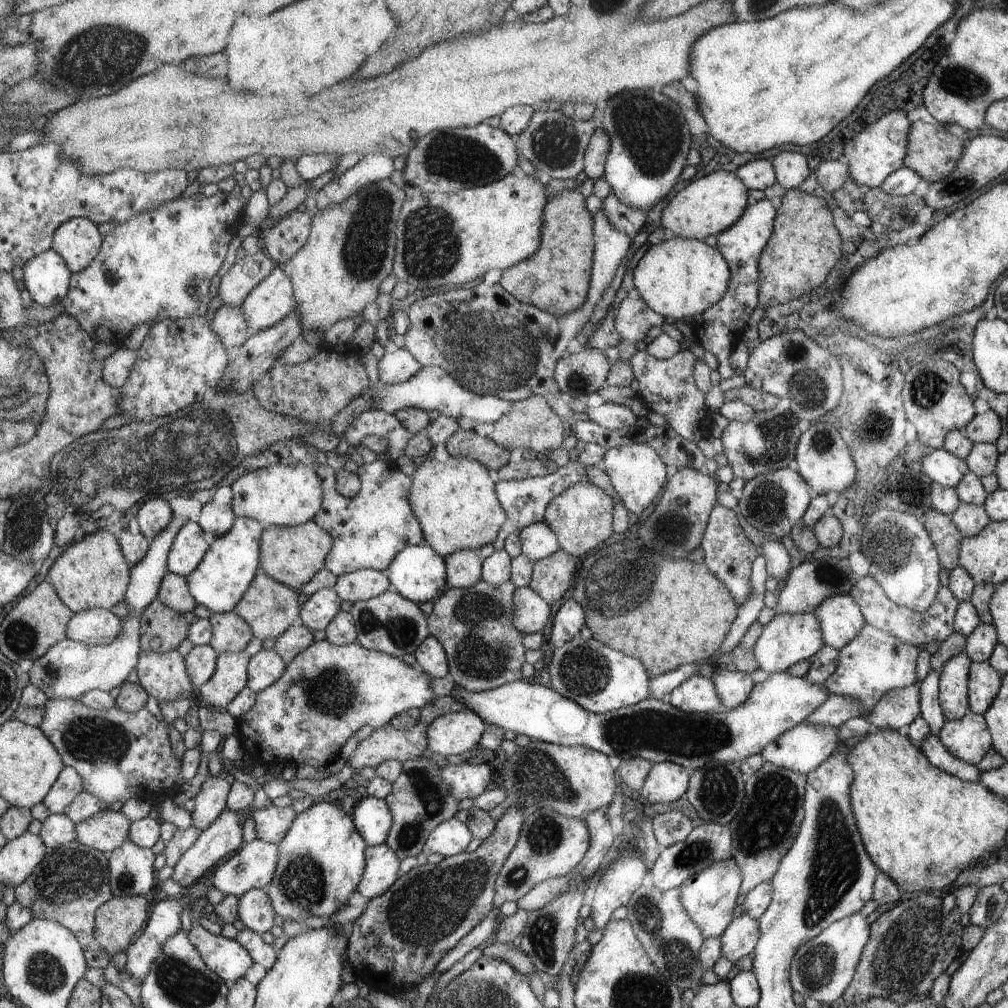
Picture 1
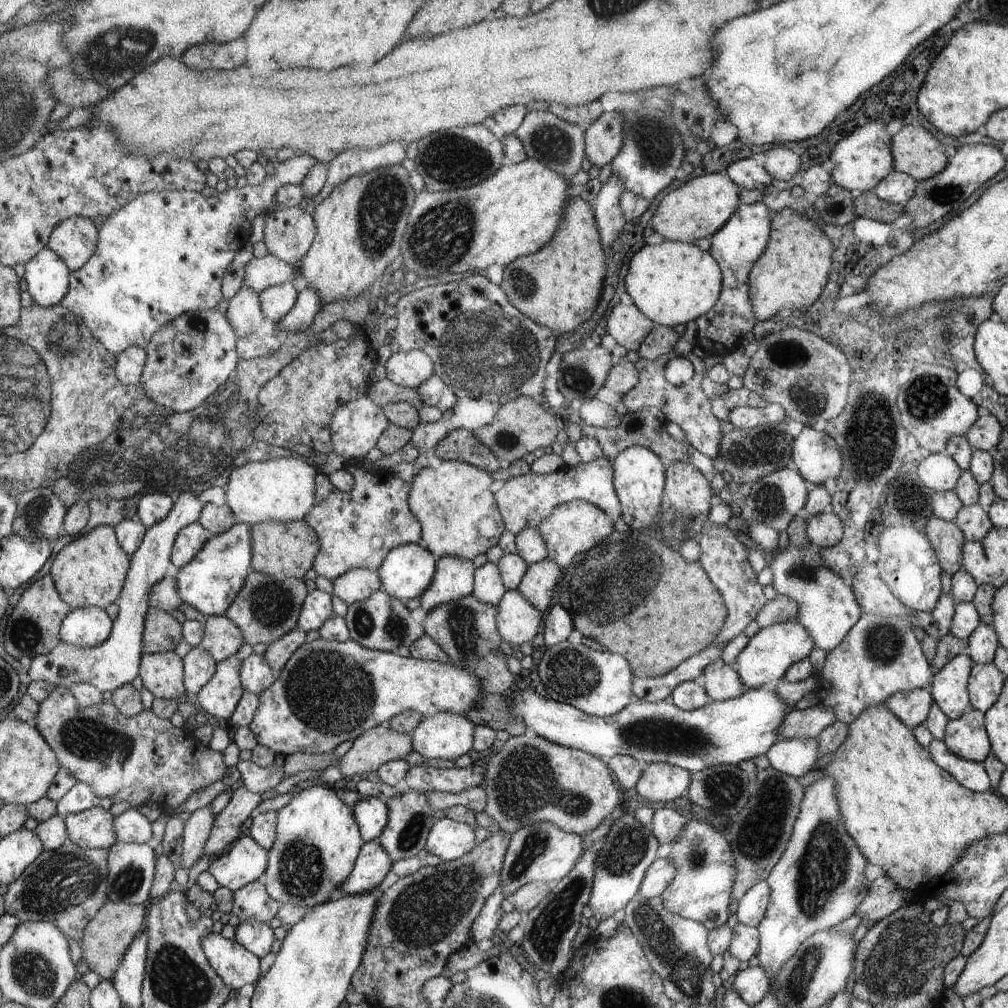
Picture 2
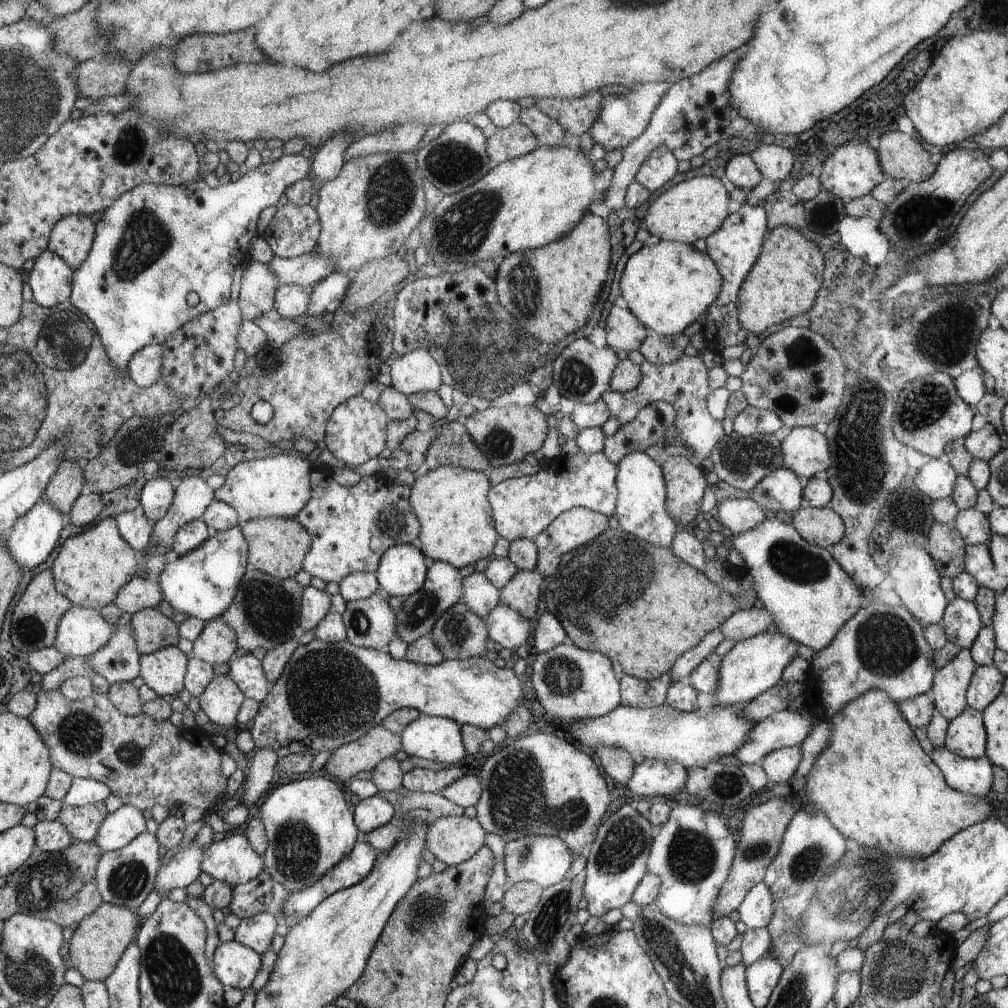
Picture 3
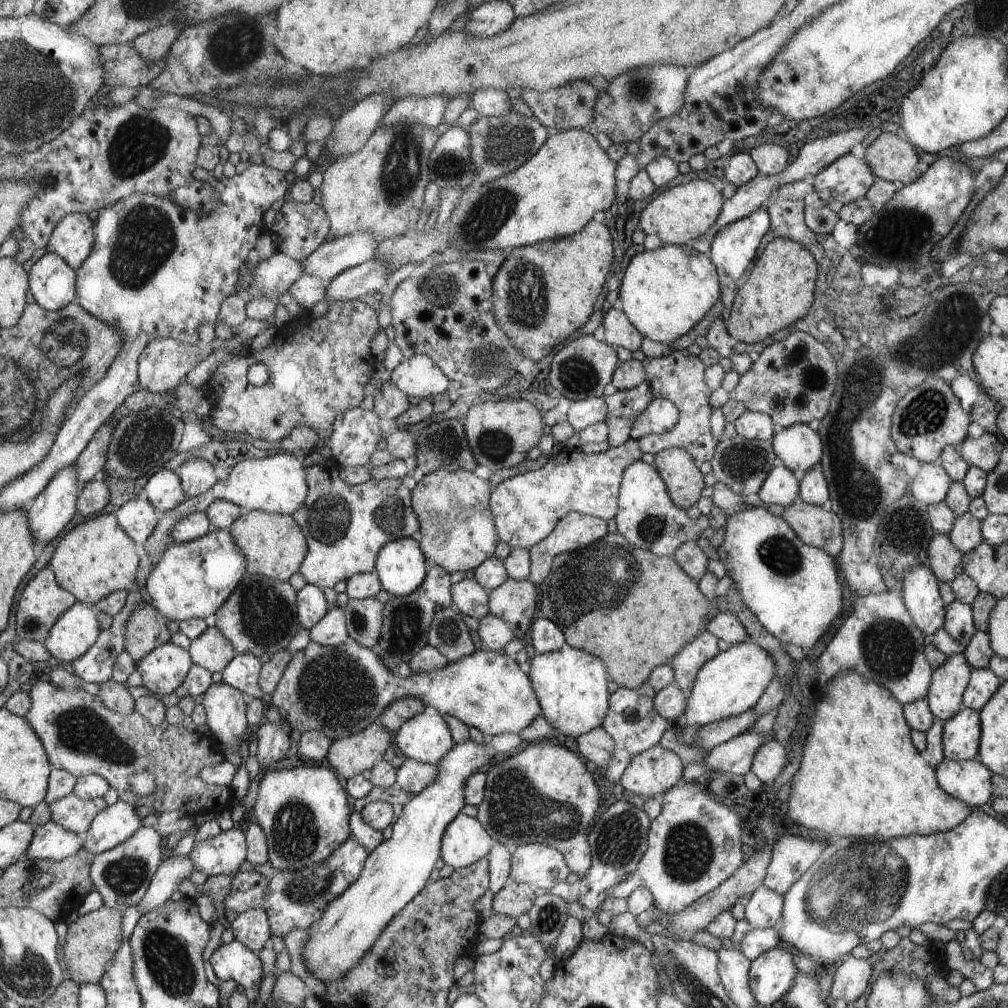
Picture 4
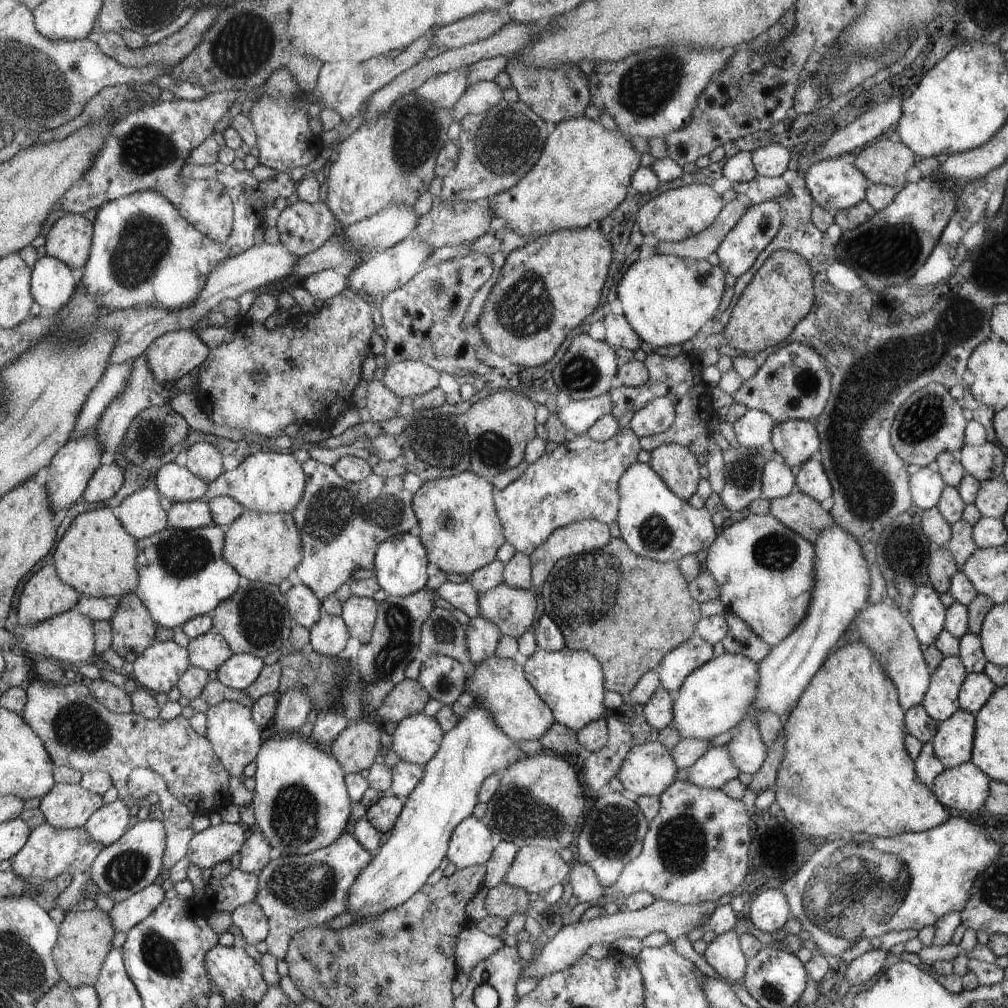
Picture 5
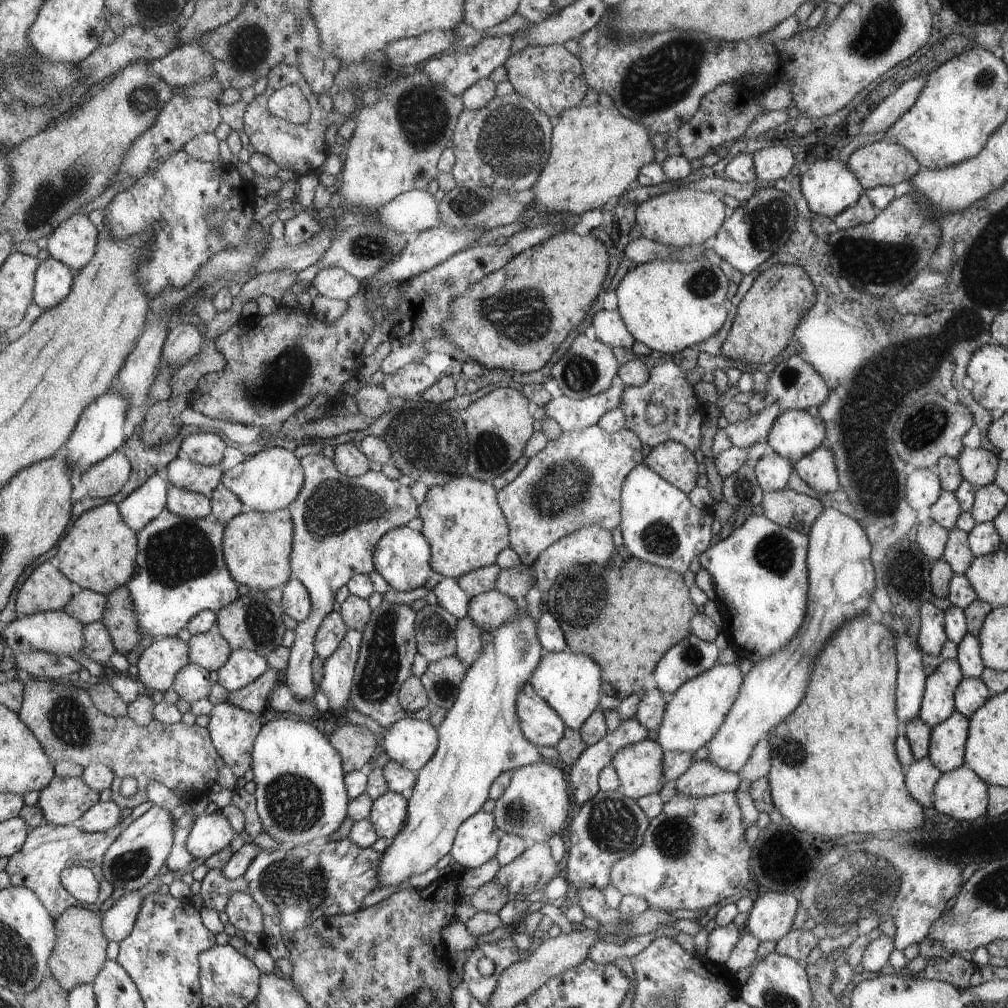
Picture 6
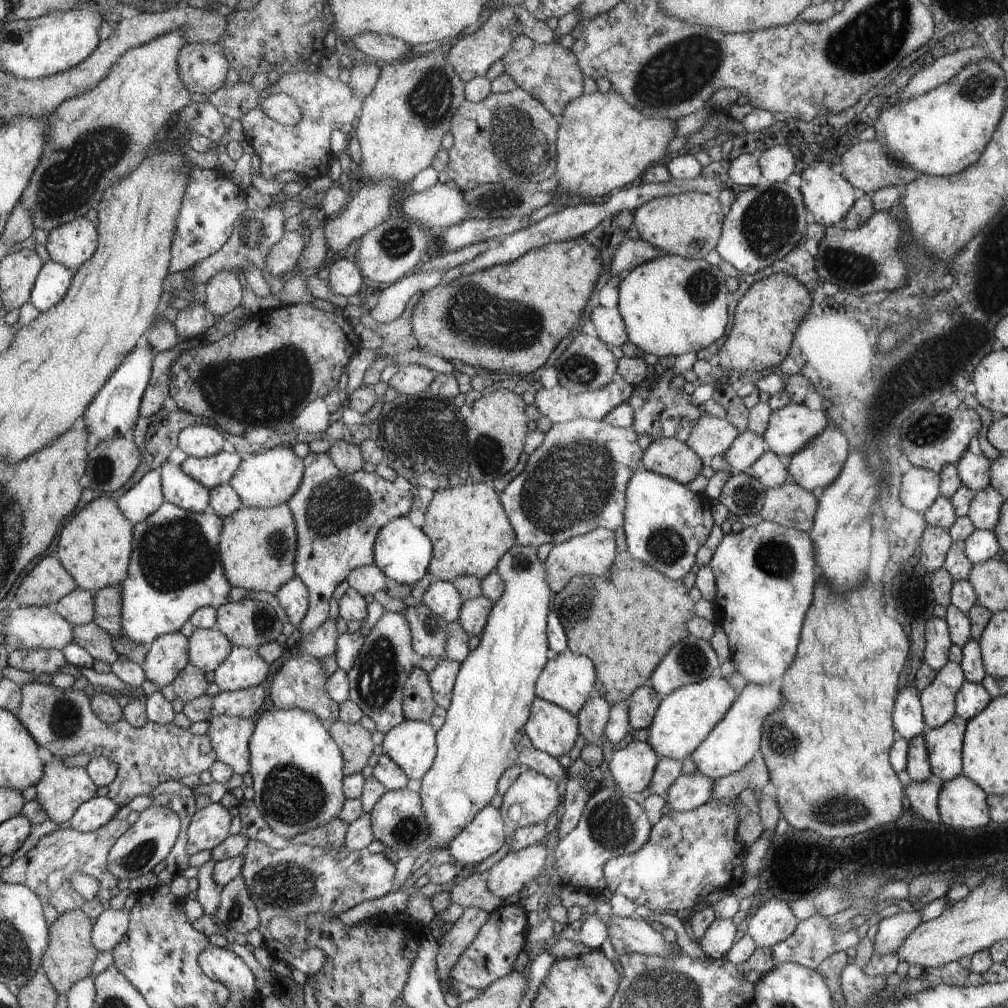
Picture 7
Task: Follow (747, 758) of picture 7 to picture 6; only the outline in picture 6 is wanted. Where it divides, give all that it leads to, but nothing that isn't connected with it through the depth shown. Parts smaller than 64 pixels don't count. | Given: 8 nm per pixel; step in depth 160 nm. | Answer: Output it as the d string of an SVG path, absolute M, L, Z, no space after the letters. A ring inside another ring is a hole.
M832 508L824 512L814 521L808 534L806 564L808 567L808 600L804 622L798 632L790 639L789 645L782 647L767 657L753 664L751 670L743 677L743 681L724 722L720 725L713 740L708 743L708 758L716 766L724 770L740 772L750 758L754 747L766 737L771 729L782 722L802 702L813 673L813 664L819 651L823 649L829 638L851 618L867 613L868 604L873 598L877 582L875 568L871 561L871 542L864 532L863 526L854 517L849 517Z

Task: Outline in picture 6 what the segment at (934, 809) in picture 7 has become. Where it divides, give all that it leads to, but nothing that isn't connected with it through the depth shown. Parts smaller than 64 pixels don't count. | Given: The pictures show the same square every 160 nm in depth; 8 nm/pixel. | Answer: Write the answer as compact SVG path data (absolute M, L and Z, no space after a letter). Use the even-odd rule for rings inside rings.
M929 757L916 759L905 771L905 785L910 794L927 809L933 808L933 788L942 776Z

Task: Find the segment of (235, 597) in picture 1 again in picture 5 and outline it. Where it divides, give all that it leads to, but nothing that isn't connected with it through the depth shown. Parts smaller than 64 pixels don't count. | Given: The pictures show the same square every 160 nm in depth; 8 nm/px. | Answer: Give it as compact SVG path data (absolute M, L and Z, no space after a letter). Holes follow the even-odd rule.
M215 523L195 530L168 526L162 532L138 540L138 585L135 594L165 629L180 628L191 619L211 614L240 589L242 577L225 558L224 528Z

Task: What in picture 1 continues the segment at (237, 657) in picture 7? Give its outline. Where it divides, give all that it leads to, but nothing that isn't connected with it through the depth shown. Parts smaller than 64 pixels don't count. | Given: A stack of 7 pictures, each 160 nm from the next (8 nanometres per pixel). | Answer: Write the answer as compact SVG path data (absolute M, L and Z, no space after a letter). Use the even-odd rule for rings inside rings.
M274 648L262 649L250 661L248 687L255 692L266 689L284 676L286 668L288 664Z

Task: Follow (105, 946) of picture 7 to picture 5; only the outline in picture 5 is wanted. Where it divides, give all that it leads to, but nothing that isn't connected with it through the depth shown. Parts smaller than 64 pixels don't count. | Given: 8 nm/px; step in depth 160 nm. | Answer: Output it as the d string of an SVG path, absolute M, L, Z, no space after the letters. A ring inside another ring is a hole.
M150 884L130 898L116 902L109 913L114 930L128 933L136 924L147 918L164 900L165 892L160 884Z

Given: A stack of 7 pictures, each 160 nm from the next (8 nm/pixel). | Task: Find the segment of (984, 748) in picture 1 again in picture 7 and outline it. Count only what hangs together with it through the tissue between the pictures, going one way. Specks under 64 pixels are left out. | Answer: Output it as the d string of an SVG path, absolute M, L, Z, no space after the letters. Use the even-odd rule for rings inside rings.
M954 715L946 724L922 734L934 775L941 781L963 773L962 747L967 721Z

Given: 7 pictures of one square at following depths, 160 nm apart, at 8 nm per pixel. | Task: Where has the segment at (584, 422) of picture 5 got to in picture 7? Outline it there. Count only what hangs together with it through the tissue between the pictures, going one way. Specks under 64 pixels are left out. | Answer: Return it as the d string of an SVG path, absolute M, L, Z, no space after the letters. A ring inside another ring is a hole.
M623 378L609 382L608 385L597 391L580 394L574 394L558 384L552 389L546 389L545 387L538 389L535 392L534 406L553 423L565 423L578 417L601 421L613 408L616 408L619 404L626 403L631 397L630 394L632 394L632 385Z

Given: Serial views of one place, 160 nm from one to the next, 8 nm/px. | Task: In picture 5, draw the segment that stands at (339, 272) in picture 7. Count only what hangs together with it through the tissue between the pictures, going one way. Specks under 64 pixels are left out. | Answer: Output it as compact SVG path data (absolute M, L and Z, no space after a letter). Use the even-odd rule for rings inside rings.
M328 269L308 276L299 285L318 302L328 302L348 289L348 278L334 269Z

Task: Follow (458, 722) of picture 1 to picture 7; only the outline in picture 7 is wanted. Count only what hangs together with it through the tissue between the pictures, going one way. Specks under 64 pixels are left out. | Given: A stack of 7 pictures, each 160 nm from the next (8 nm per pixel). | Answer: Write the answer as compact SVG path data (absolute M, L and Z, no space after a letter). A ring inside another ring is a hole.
M404 720L385 732L380 751L398 763L416 786L436 760L437 737L429 721Z

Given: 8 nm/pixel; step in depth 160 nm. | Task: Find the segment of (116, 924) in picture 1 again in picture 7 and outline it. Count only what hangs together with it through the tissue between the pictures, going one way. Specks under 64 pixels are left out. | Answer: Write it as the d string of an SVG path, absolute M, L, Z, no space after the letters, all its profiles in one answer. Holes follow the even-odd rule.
M76 909L64 913L49 925L50 941L41 968L54 988L62 994L68 993L78 981L93 974L93 964L99 953L92 939L94 921L89 914Z

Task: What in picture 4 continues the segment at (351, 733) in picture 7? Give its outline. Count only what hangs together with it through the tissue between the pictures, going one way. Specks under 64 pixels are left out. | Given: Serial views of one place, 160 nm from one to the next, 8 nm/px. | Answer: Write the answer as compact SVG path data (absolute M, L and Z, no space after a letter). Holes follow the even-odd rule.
M374 722L356 734L332 741L325 758L326 764L347 781L376 766L392 740L394 736L384 730L380 722Z

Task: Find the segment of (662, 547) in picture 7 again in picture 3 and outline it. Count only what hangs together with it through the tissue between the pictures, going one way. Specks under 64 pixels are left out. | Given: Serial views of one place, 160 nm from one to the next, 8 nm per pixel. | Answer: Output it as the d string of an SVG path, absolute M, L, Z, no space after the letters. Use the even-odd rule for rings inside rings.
M634 450L618 461L617 485L620 496L616 518L620 525L619 530L626 530L653 545L670 547L680 528L669 514L668 508L664 508L664 502L668 502L668 484L664 484L662 469L645 450Z

